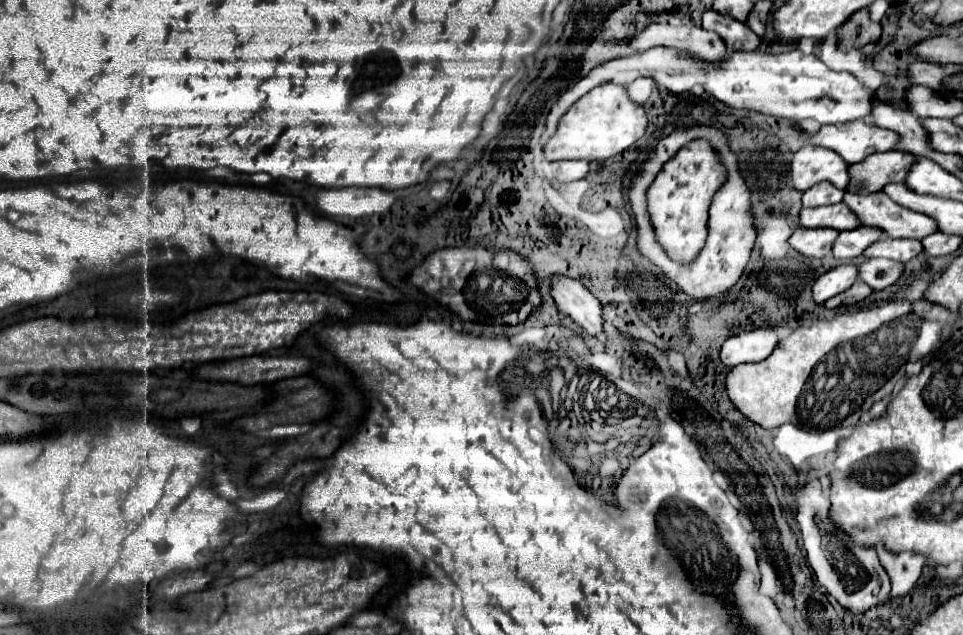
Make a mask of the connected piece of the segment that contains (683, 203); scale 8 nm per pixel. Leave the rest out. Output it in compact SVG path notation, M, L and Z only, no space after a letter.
M695 139L693 143L687 143L685 147L681 147L681 151L677 151L673 159L663 165L663 169L647 189L647 211L657 243L665 249L669 259L689 265L701 253L701 247L705 247L705 239L709 233L709 205L713 195L725 181L727 169L707 139Z

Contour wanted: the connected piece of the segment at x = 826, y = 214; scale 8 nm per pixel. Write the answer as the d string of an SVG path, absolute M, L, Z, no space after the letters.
M845 203L829 205L829 207L815 207L815 209L801 209L801 225L803 227L833 227L839 231L855 229L857 217Z

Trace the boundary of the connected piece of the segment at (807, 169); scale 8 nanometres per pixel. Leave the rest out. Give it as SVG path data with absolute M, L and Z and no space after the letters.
M805 145L793 155L791 179L793 187L799 191L807 191L821 181L829 181L835 187L845 189L849 183L849 163L845 163L835 151Z

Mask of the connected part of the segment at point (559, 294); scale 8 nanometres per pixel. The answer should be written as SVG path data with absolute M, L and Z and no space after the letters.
M551 275L551 297L559 311L565 311L577 325L595 337L603 337L603 317L599 299L577 279Z

